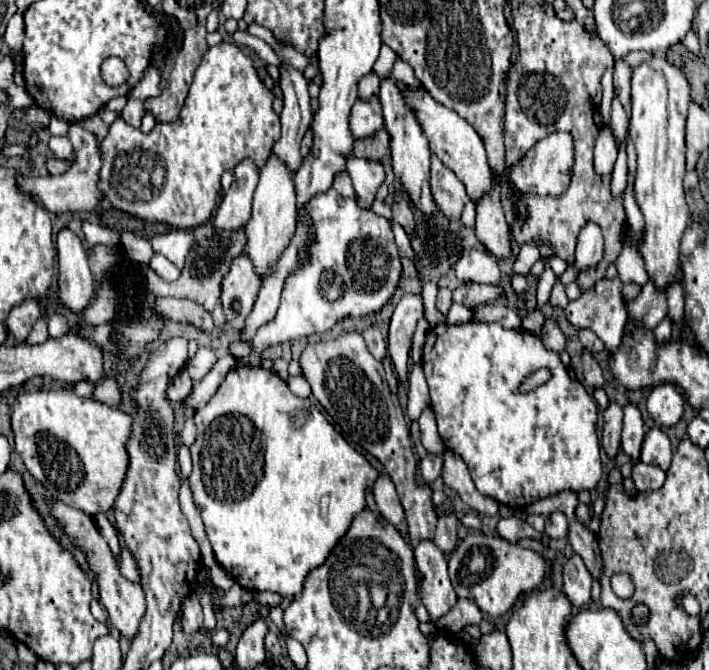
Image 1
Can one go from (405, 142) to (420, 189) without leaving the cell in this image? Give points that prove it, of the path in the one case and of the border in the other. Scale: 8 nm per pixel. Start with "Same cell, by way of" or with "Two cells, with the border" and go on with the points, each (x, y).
Same cell, by way of (412, 166)

